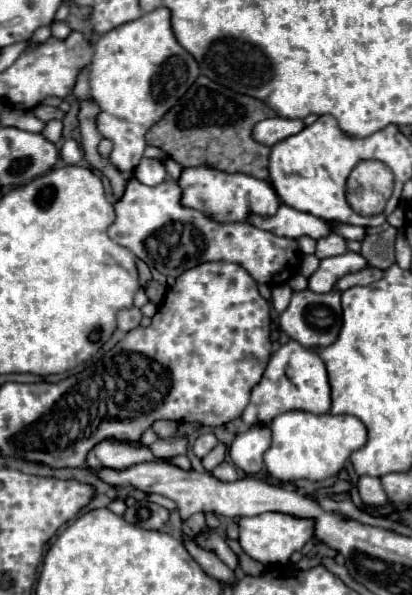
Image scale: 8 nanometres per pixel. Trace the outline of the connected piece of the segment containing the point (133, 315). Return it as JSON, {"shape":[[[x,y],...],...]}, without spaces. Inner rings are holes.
{"shape":[[[133,306],[133,308],[119,310],[119,314],[117,314],[117,328],[123,330],[123,332],[129,332],[135,326],[139,326],[139,320],[141,320],[141,310],[139,308]]]}

